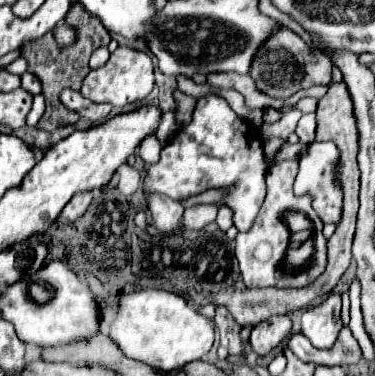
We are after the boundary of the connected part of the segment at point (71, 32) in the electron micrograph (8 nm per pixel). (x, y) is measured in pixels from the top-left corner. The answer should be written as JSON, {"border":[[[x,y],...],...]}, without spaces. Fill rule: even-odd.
{"border":[[[58,22],[58,24],[54,26],[52,34],[54,34],[54,38],[56,38],[56,44],[62,46],[62,48],[70,46],[70,44],[76,40],[76,30],[74,30],[72,26],[68,26],[66,22]]]}

